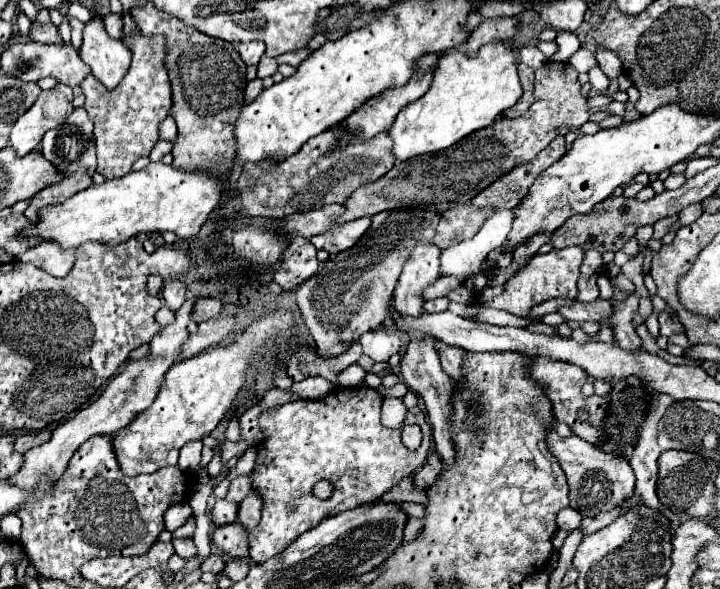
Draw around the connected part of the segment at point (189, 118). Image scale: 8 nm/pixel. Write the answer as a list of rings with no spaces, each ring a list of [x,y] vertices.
[[[153,4],[133,6],[131,16],[139,24],[143,36],[163,36],[167,46],[165,68],[171,82],[173,106],[169,114],[177,124],[177,138],[173,142],[173,166],[181,170],[211,168],[215,174],[225,176],[225,168],[231,172],[235,154],[233,124],[243,108],[245,96],[245,62],[241,60],[235,44],[207,36],[191,28],[183,20],[163,14]]]

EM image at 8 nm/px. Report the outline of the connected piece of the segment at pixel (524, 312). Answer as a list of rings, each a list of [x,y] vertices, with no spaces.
[[[569,246],[563,250],[551,250],[547,254],[537,254],[531,258],[529,266],[521,268],[519,274],[507,280],[505,290],[501,296],[495,296],[487,306],[497,308],[497,310],[507,310],[518,317],[529,316],[529,310],[545,300],[551,298],[577,298],[577,278],[579,278],[579,268],[583,262],[583,248]]]

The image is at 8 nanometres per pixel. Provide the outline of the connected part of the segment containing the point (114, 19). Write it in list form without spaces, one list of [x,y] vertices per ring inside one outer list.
[[[105,14],[103,16],[103,22],[105,29],[109,36],[113,36],[113,38],[123,38],[123,22],[121,22],[121,16],[119,14]]]

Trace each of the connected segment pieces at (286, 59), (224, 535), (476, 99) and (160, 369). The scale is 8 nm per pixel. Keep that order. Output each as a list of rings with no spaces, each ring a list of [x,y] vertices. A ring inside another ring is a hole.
[[[301,48],[301,50],[295,50],[295,52],[287,52],[283,56],[277,58],[279,64],[291,64],[291,66],[299,66],[309,54],[313,54],[311,48]]]
[[[239,522],[219,526],[213,532],[213,542],[231,556],[249,556],[249,530]]]
[[[509,42],[487,44],[475,58],[467,58],[457,50],[443,54],[435,68],[429,92],[403,108],[395,118],[395,124],[389,128],[395,160],[403,162],[413,156],[445,150],[467,134],[493,124],[495,118],[499,118],[499,114],[513,106],[523,94],[515,60]]]
[[[187,296],[187,300],[183,302],[183,306],[175,312],[175,322],[165,326],[151,342],[149,342],[149,356],[141,358],[141,360],[129,360],[117,376],[113,376],[99,392],[97,400],[89,406],[83,408],[79,412],[73,412],[69,418],[65,418],[51,434],[51,440],[47,444],[35,446],[29,452],[25,452],[25,464],[23,468],[13,476],[15,482],[21,488],[33,488],[35,486],[35,478],[41,472],[49,472],[53,478],[59,478],[65,468],[67,462],[71,460],[71,456],[75,454],[75,450],[89,440],[95,434],[117,434],[123,426],[131,424],[131,420],[135,420],[141,412],[145,412],[153,400],[157,398],[161,386],[163,386],[163,378],[167,374],[167,370],[181,358],[181,350],[183,344],[189,338],[187,332],[187,324],[191,320],[191,310],[193,310],[195,298]]]

